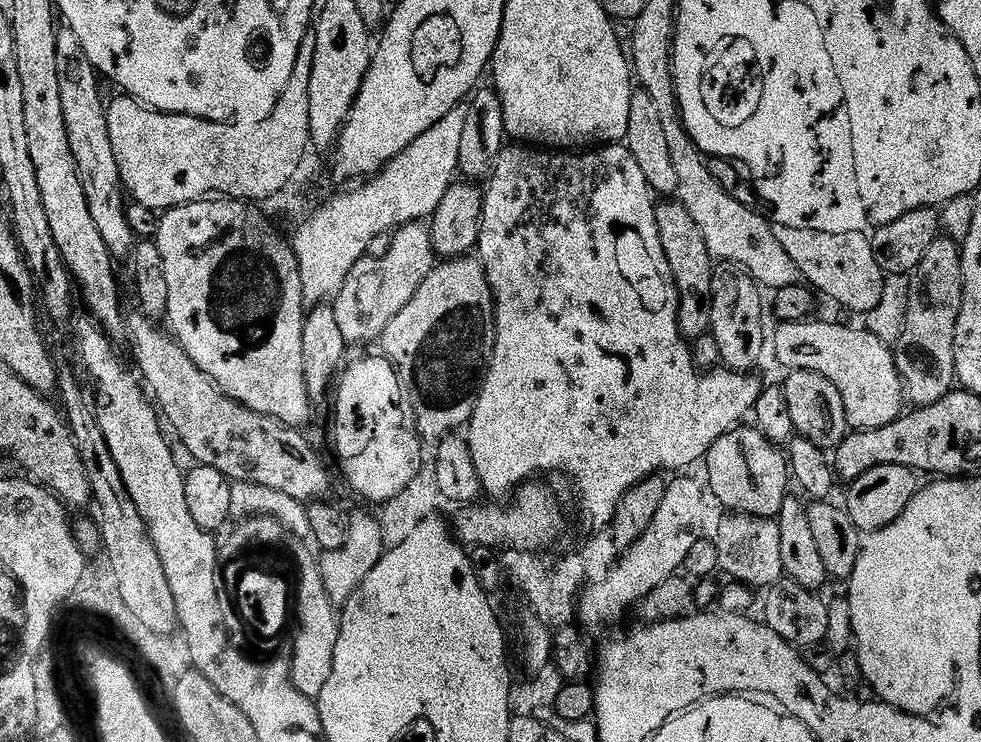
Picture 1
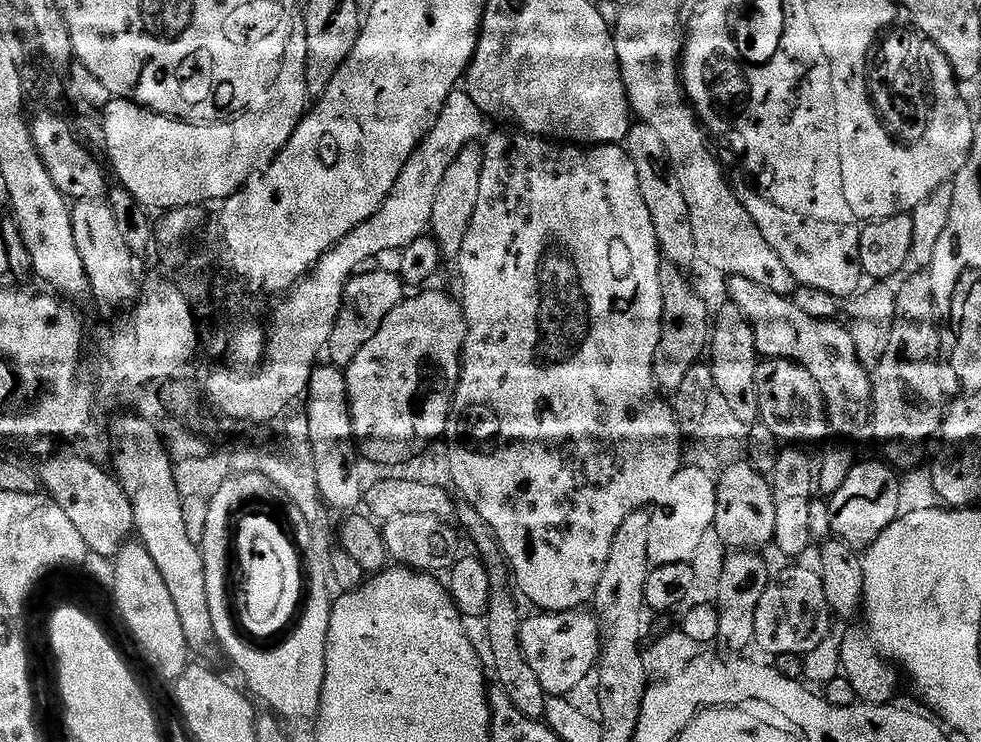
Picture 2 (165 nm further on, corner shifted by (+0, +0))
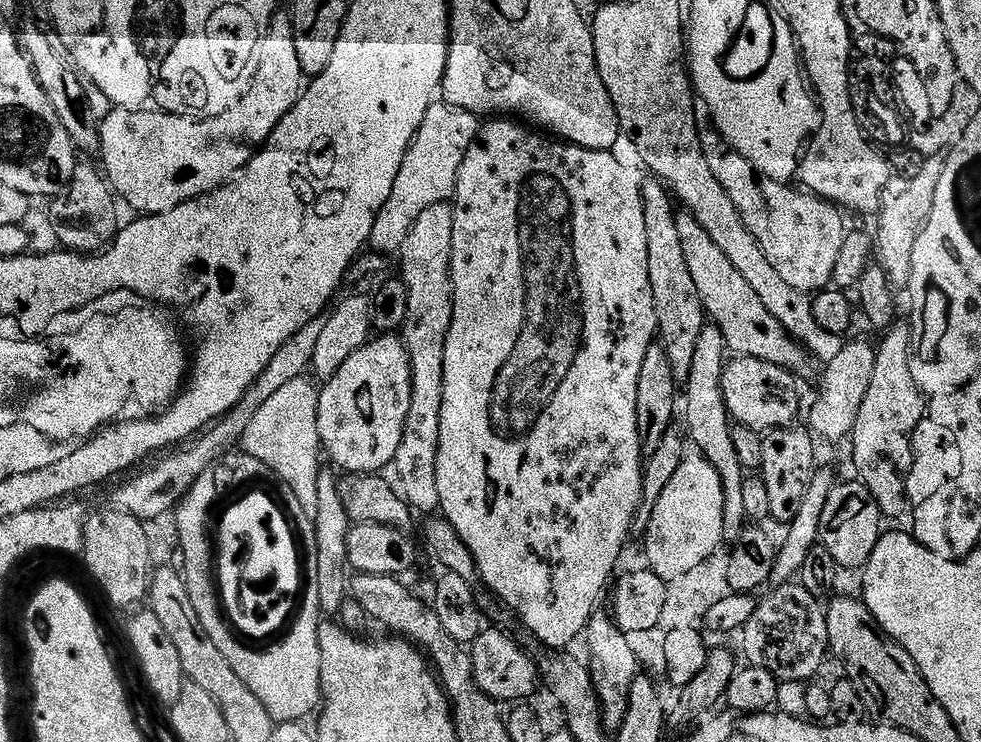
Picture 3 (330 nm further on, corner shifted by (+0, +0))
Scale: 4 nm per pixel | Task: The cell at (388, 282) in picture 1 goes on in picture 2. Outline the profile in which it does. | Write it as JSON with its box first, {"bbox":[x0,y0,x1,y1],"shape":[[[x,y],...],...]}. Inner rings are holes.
{"bbox":[326,271,406,370],"shape":[[[361,271],[349,280],[344,291],[344,301],[340,307],[338,318],[334,322],[334,330],[328,339],[326,356],[329,356],[335,367],[344,370],[350,362],[354,362],[354,354],[378,334],[378,326],[406,298],[404,281],[395,271],[392,272],[368,272]]]}

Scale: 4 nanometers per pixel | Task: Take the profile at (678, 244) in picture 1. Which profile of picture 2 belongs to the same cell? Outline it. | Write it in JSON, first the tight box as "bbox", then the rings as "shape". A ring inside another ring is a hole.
{"bbox":[654,262,710,394],"shape":[[[667,262],[660,265],[660,281],[662,282],[662,334],[658,338],[658,350],[654,350],[654,378],[657,389],[664,394],[674,394],[678,386],[682,386],[682,378],[686,378],[696,364],[701,363],[703,354],[710,344],[710,316],[708,320],[708,304],[702,297],[696,296],[692,284],[685,273],[675,264]]]}

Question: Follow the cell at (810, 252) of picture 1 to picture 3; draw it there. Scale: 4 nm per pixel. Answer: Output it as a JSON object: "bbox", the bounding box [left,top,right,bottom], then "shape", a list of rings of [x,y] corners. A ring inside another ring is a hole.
{"bbox":[700,131,845,294],"shape":[[[701,131],[700,141],[706,163],[714,170],[714,178],[718,178],[722,190],[730,194],[730,202],[734,202],[742,222],[746,222],[746,230],[754,234],[774,271],[788,285],[794,286],[794,290],[815,294],[829,287],[838,254],[842,254],[845,213],[821,196],[813,196],[807,190],[795,192],[785,181],[761,176],[745,156],[729,148],[719,131]]]}

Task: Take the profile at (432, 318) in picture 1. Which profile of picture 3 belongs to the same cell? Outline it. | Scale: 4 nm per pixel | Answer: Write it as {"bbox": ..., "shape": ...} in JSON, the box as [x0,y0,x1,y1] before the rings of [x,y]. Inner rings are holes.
{"bbox":[318,334,412,473],"shape":[[[380,334],[369,339],[346,362],[338,374],[323,381],[318,398],[318,434],[320,446],[332,458],[337,469],[345,473],[381,473],[395,461],[398,446],[402,442],[402,434],[406,426],[406,414],[410,414],[410,398],[412,397],[412,367],[408,361],[408,351],[403,339],[396,334]]]}

